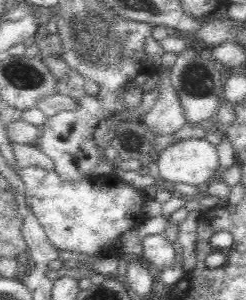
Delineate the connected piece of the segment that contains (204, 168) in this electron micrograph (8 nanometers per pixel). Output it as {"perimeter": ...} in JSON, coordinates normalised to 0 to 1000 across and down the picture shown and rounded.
{"perimeter":[[[752,460],[634,517],[646,593],[699,610],[825,617],[890,553],[886,507],[833,460]]]}

